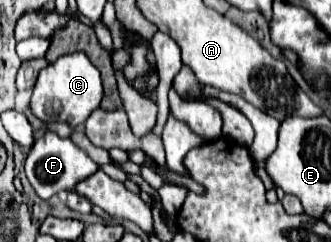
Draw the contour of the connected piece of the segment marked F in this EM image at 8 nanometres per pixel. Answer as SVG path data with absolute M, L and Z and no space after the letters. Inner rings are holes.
M47 131L43 139L35 141L25 161L25 175L41 199L51 199L61 191L73 191L77 181L83 181L83 177L91 177L97 169L99 165L93 163L83 149L79 149L71 139L61 139L53 131Z

